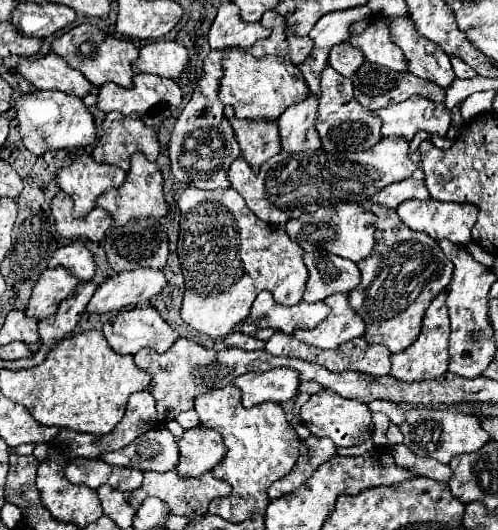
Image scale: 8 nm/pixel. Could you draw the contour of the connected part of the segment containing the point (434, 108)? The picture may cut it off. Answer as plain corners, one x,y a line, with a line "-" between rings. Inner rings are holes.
420,95
408,97
398,105
374,111
374,115
382,121
384,137
404,137
408,141
416,131
444,137
452,123
452,109
448,109
444,103
434,103

